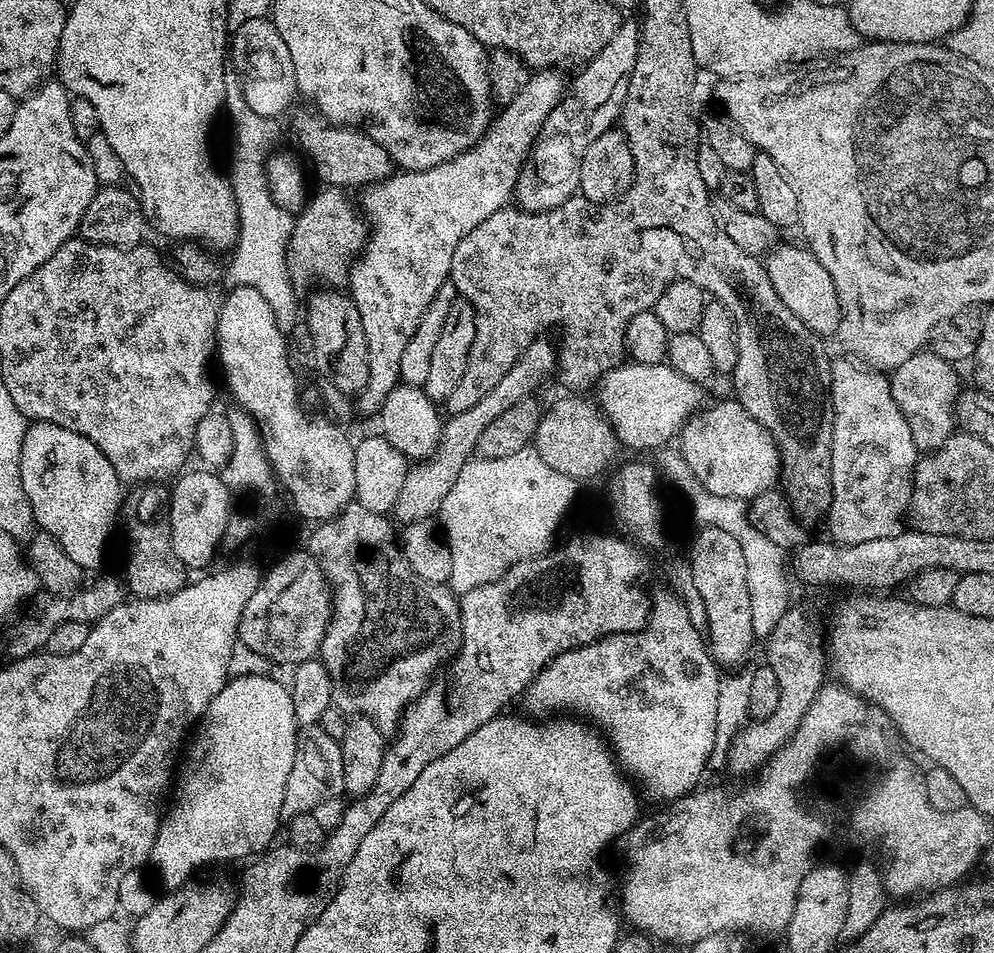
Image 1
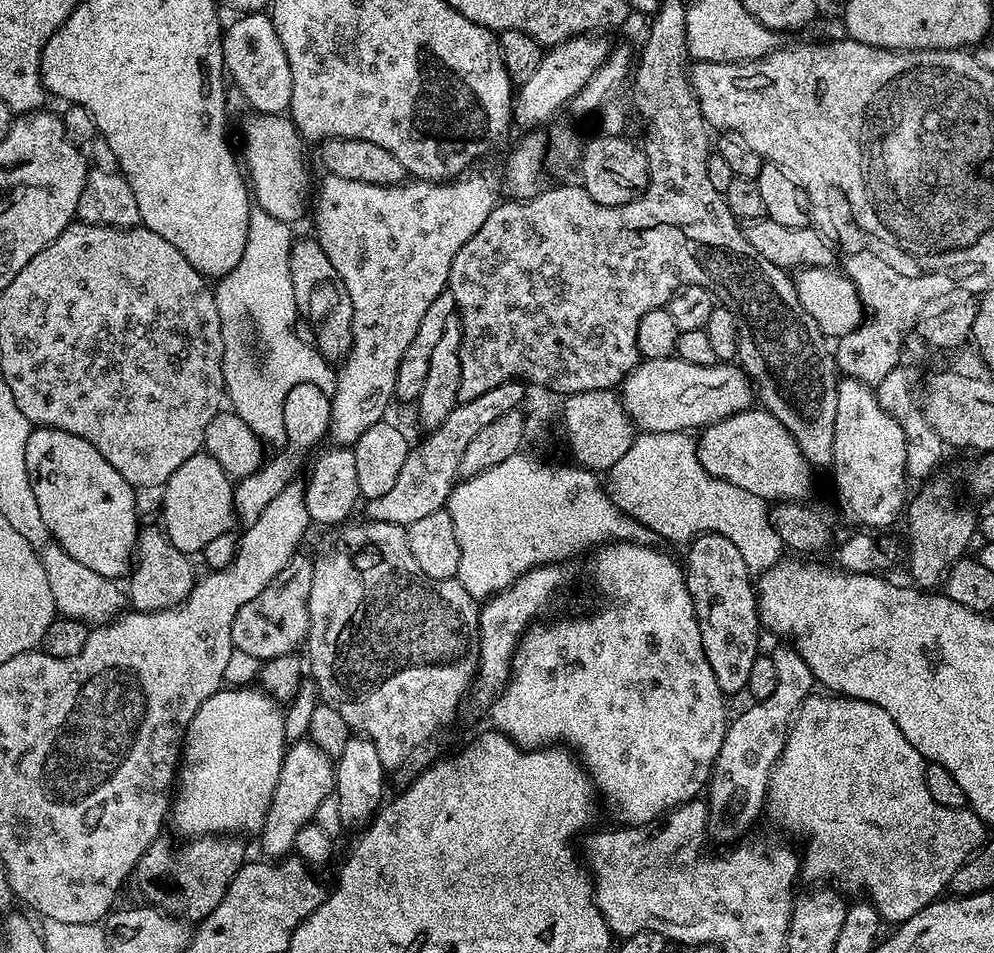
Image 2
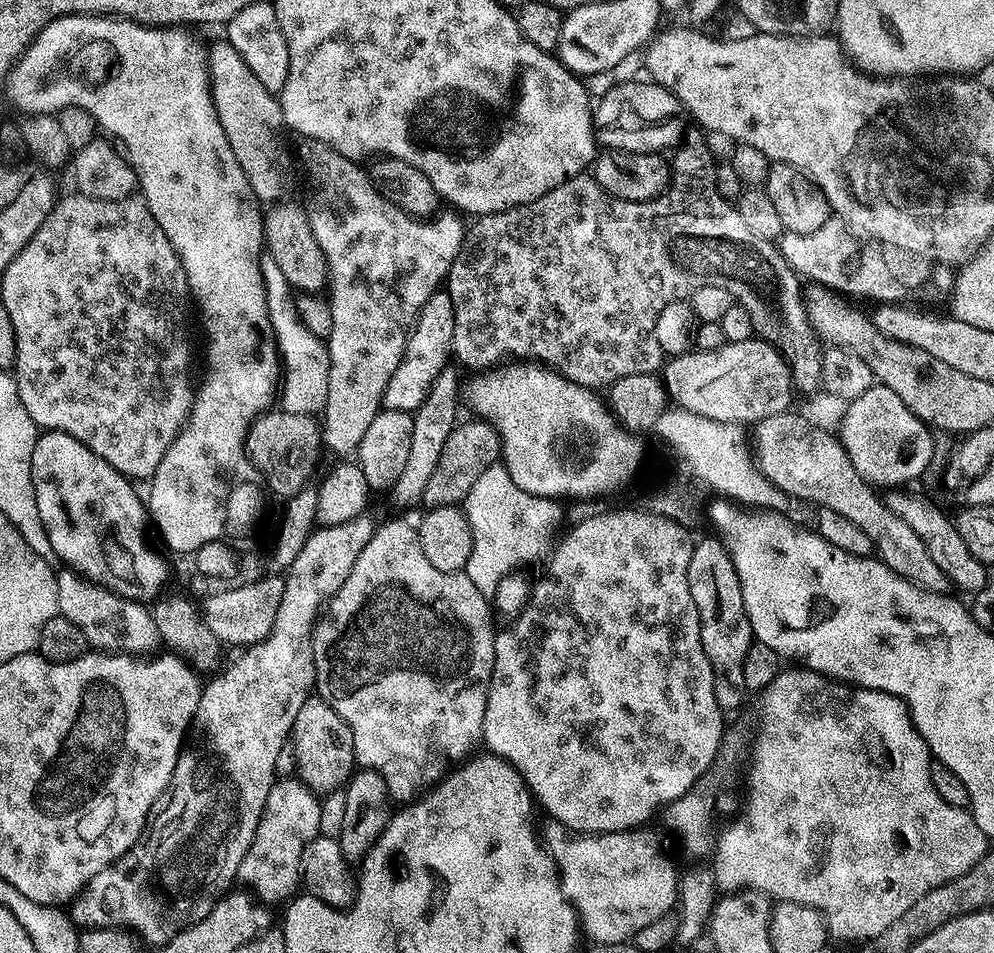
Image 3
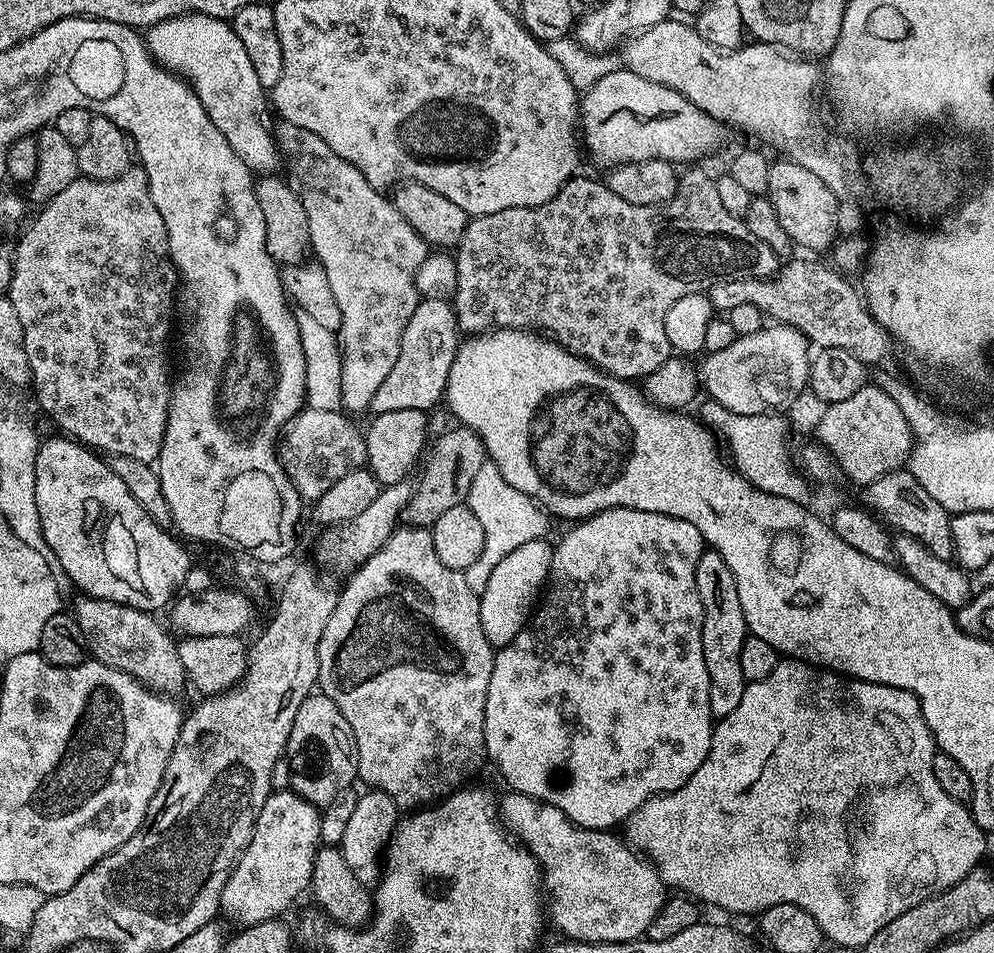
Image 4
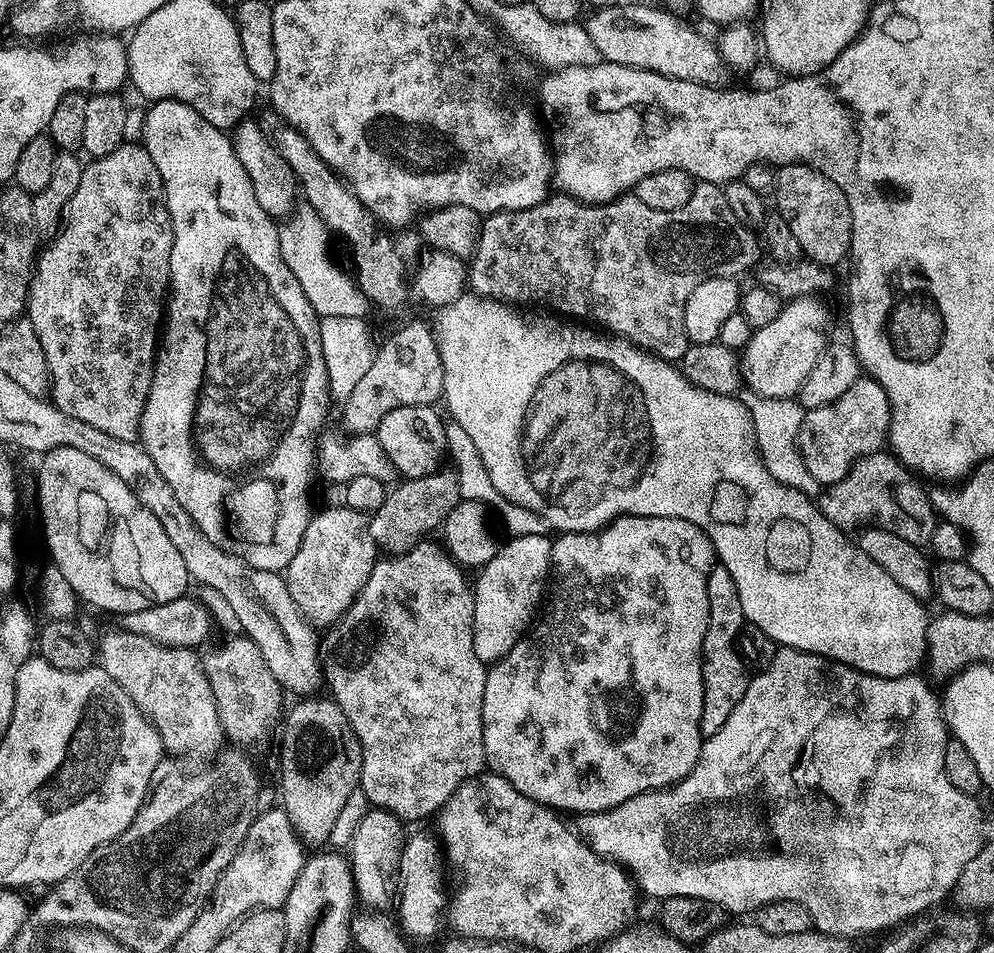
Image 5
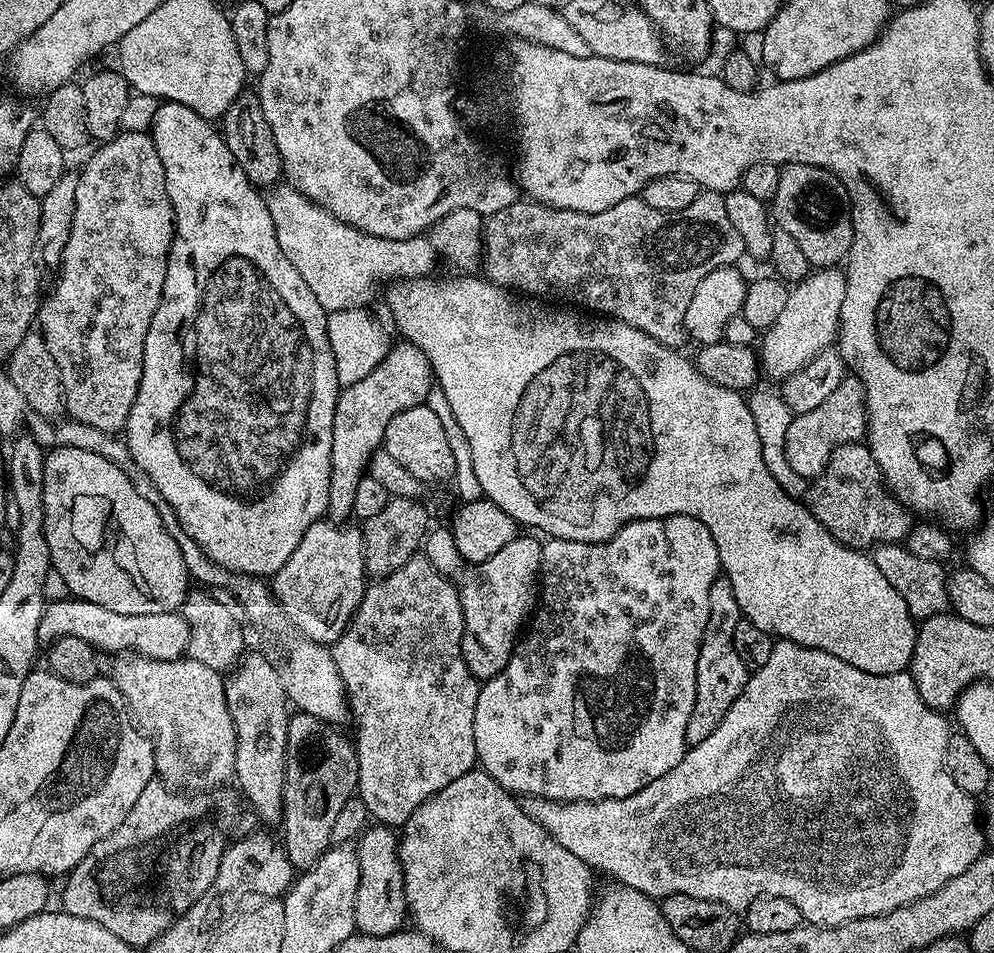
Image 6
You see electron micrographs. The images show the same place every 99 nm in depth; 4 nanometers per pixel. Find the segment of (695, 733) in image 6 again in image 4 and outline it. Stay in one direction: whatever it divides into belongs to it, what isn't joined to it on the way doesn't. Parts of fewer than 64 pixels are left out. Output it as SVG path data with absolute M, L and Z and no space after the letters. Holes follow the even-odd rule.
M705 550L698 560L696 589L702 598L702 654L706 662L706 674L710 674L710 710L713 717L730 714L742 702L745 678L742 674L742 642L749 636L748 623L742 614L742 602L738 599L738 582L726 566L722 554Z

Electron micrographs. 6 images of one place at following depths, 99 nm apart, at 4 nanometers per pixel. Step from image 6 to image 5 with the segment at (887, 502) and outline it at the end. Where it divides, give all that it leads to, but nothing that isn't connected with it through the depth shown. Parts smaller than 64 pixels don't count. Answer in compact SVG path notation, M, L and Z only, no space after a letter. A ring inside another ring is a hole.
M881 450L873 455L864 456L846 474L846 478L827 485L819 493L818 503L822 514L826 514L826 518L830 518L830 522L834 522L834 526L839 528L856 530L861 526L871 526L890 530L890 534L898 534L898 538L906 538L906 542L917 546L931 545L936 535L938 512L932 507L928 497L928 488L920 485L912 476L915 476L913 469L906 464L901 464L895 455Z

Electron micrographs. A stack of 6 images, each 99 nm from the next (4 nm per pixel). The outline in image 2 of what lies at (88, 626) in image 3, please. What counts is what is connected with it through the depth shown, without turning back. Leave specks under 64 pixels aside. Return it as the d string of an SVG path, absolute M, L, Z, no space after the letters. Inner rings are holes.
M58 543L45 544L39 553L50 594L54 594L56 610L61 617L80 620L89 626L103 626L112 623L125 611L126 592L117 581L89 570L87 566L82 566L82 562L74 562L74 558L70 558L70 554L66 554Z

